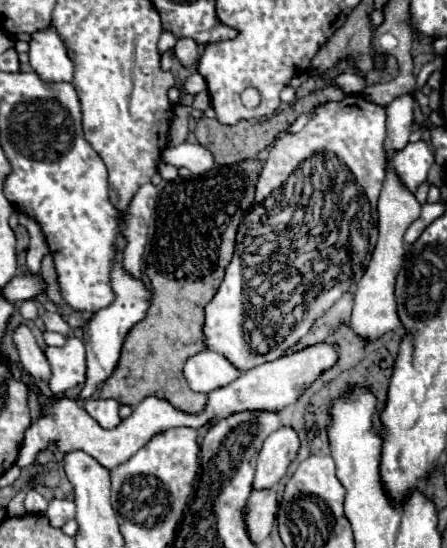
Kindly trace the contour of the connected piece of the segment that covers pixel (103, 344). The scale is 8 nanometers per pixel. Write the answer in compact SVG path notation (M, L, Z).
M117 254L115 258L115 268L113 268L113 276L111 276L111 284L113 284L113 292L115 292L115 302L99 312L95 312L95 316L89 320L89 324L85 326L85 348L87 348L87 382L85 388L81 390L81 398L89 398L97 386L111 376L117 360L119 360L119 352L121 352L121 344L125 340L125 334L139 322L145 318L145 312L149 308L149 298L151 294L145 290L145 284L133 276L127 276L125 270L121 268L121 254Z

